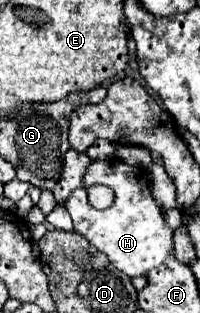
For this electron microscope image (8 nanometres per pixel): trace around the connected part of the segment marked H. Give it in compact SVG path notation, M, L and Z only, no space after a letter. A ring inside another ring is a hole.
M93 161L83 177L83 187L69 195L65 209L71 213L75 231L103 251L109 261L129 277L145 275L149 269L159 267L173 253L173 229L165 223L163 209L155 203L149 191L149 175L141 167L121 161ZM91 185L111 187L115 193L113 205L101 211L91 207L85 191Z

